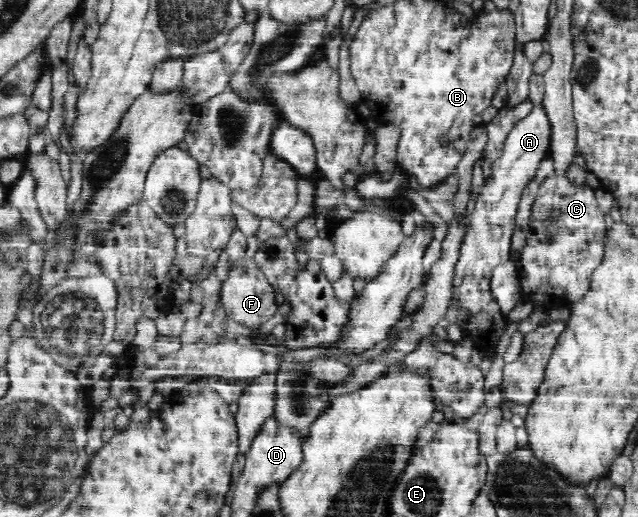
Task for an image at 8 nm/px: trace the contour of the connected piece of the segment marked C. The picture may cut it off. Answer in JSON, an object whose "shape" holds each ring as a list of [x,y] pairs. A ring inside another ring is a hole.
{"shape":[[[567,176],[548,177],[532,207],[527,247],[521,253],[520,289],[527,293],[545,291],[549,295],[565,297],[572,304],[589,293],[592,273],[604,259],[607,231],[604,217],[595,189],[588,183],[577,186]],[[545,231],[556,236],[553,243],[545,243]]]}

